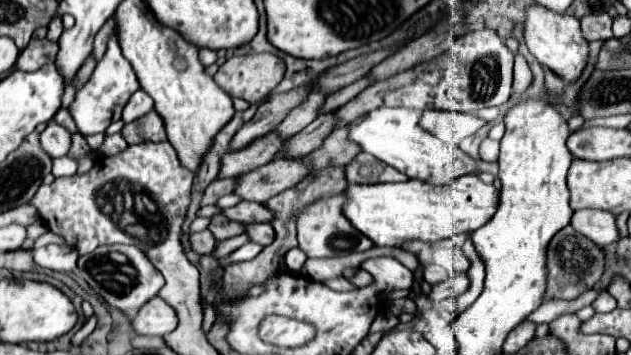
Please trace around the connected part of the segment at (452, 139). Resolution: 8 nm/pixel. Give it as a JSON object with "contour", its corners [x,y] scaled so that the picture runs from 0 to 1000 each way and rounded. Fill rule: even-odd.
{"contour":[[[675,307],[666,330],[666,358],[681,369],[704,403],[726,408],[732,392],[751,380],[770,341],[751,330],[748,318],[716,318],[716,313],[688,313]]]}

